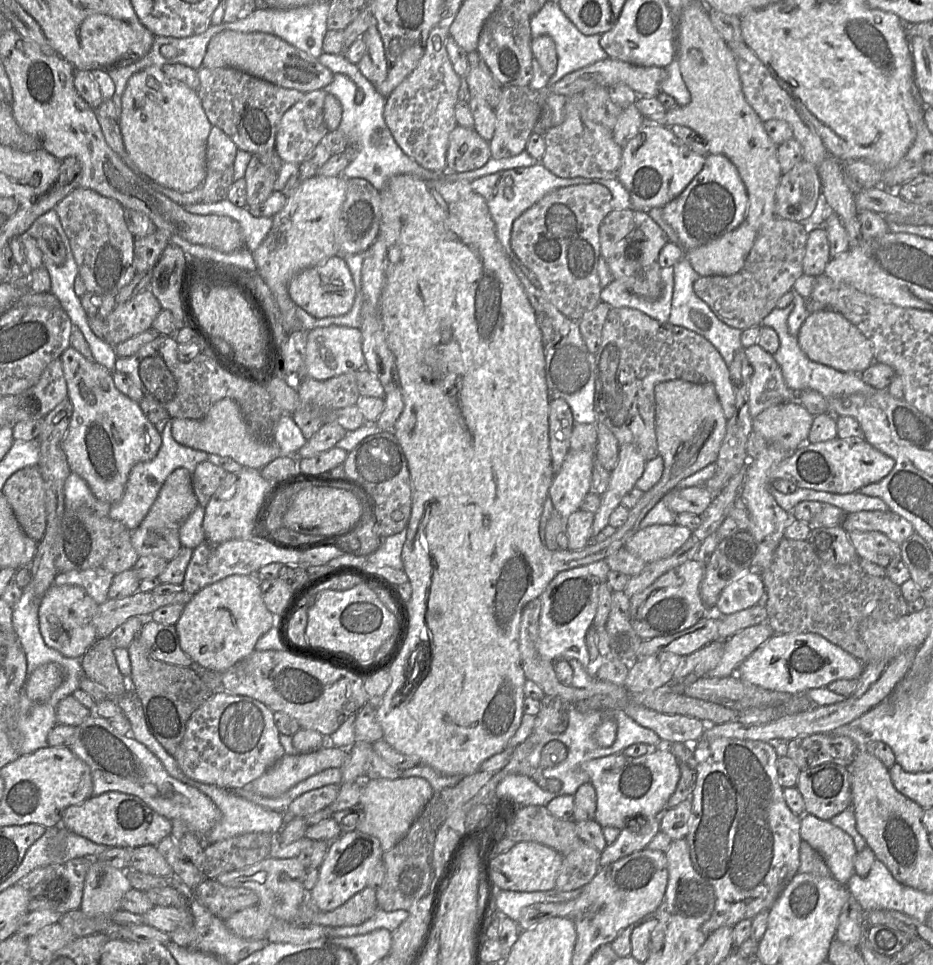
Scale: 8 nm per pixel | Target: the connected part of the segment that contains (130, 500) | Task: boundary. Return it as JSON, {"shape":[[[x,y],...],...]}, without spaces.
{"shape":[[[172,418],[161,432],[161,447],[153,460],[137,463],[131,470],[122,498],[111,504],[109,517],[124,524],[129,530],[136,529],[157,498],[159,491],[167,477],[177,468],[186,468],[191,474],[197,464],[202,461],[209,461],[209,453],[196,450],[179,444],[172,435]]]}

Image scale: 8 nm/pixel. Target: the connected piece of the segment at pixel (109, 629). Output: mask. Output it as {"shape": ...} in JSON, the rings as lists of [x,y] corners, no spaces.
{"shape":[[[182,590],[168,595],[154,595],[152,592],[137,591],[122,599],[107,599],[100,604],[93,617],[98,638],[107,638],[118,626],[130,617],[149,618],[162,606],[172,604],[186,605],[192,594]]]}

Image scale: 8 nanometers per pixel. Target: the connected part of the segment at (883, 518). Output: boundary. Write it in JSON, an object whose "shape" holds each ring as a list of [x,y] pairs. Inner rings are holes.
{"shape":[[[890,510],[849,513],[841,527],[846,532],[880,532],[900,545],[915,532],[909,521]]]}

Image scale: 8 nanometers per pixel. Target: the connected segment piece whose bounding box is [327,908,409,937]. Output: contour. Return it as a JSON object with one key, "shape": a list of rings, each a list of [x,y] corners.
{"shape":[[[378,908],[374,915],[362,924],[343,927],[327,927],[327,937],[365,935],[381,928],[385,928],[390,932],[393,932],[404,920],[407,919],[408,915],[409,914],[406,910],[387,912]]]}

